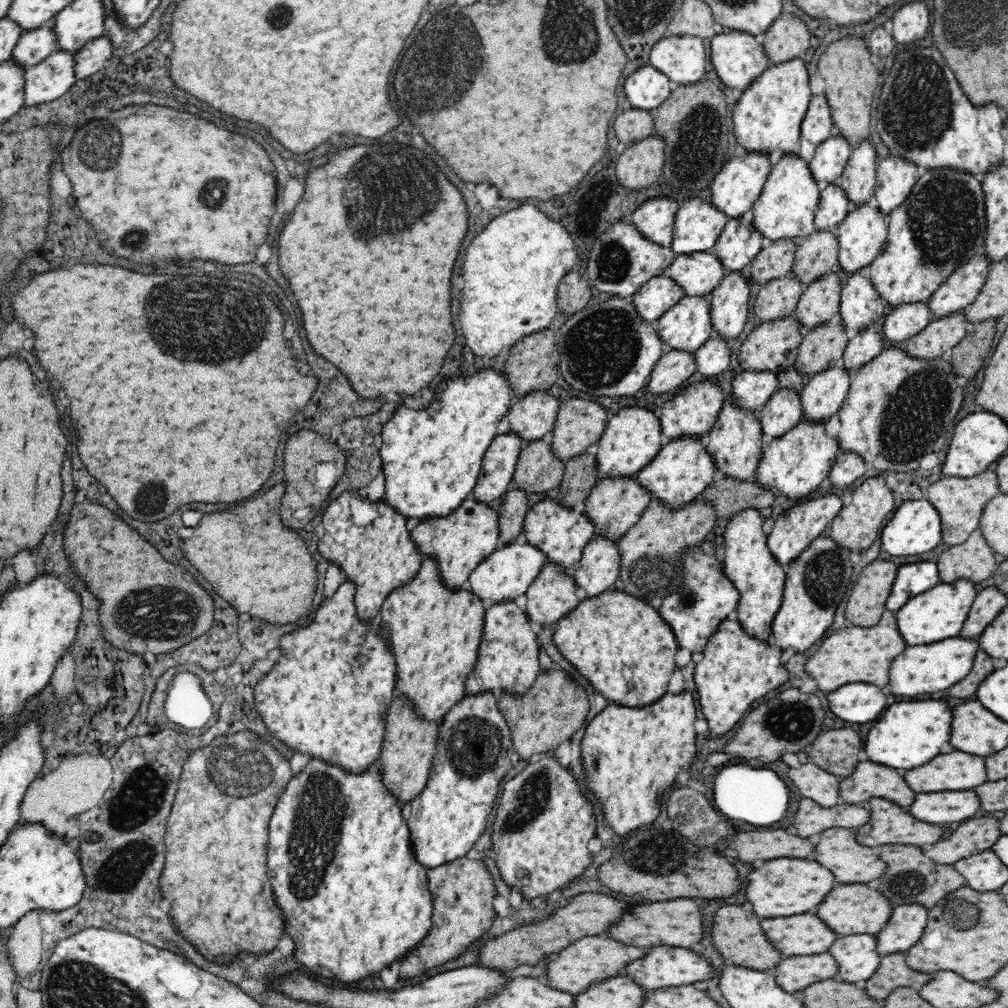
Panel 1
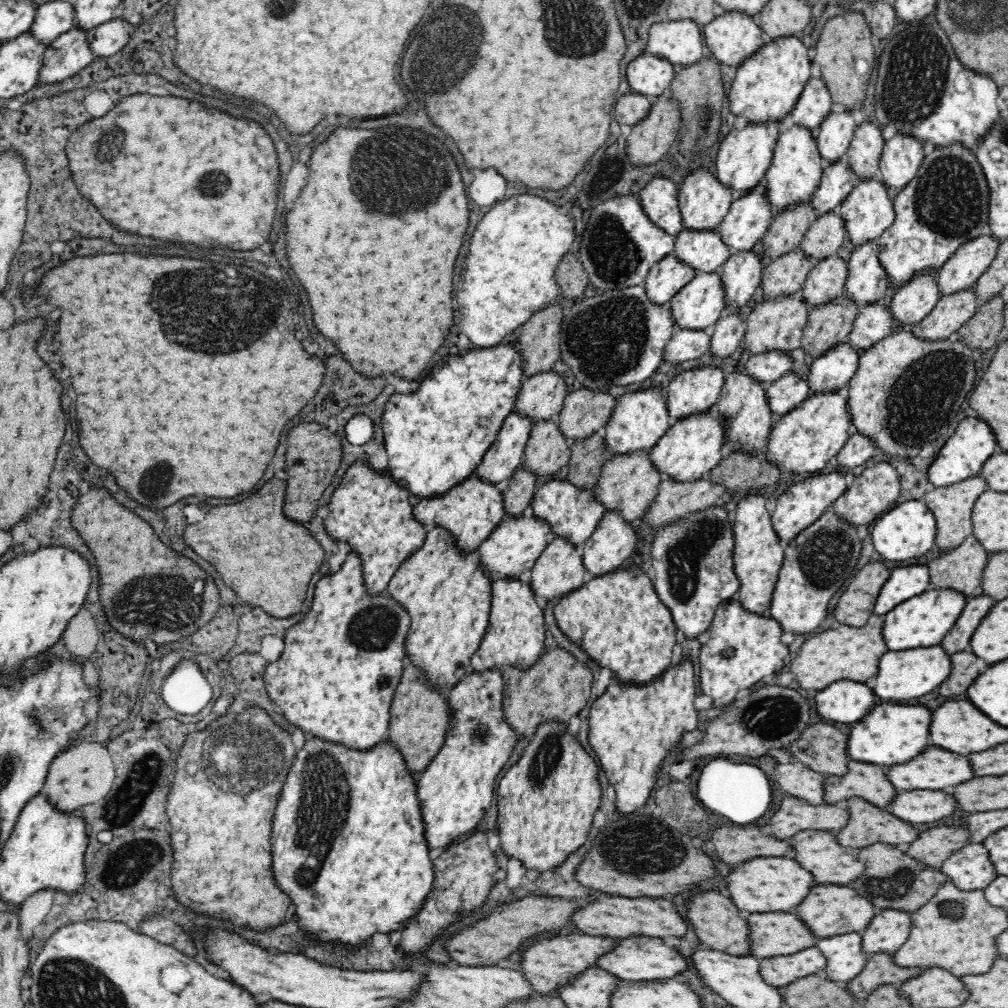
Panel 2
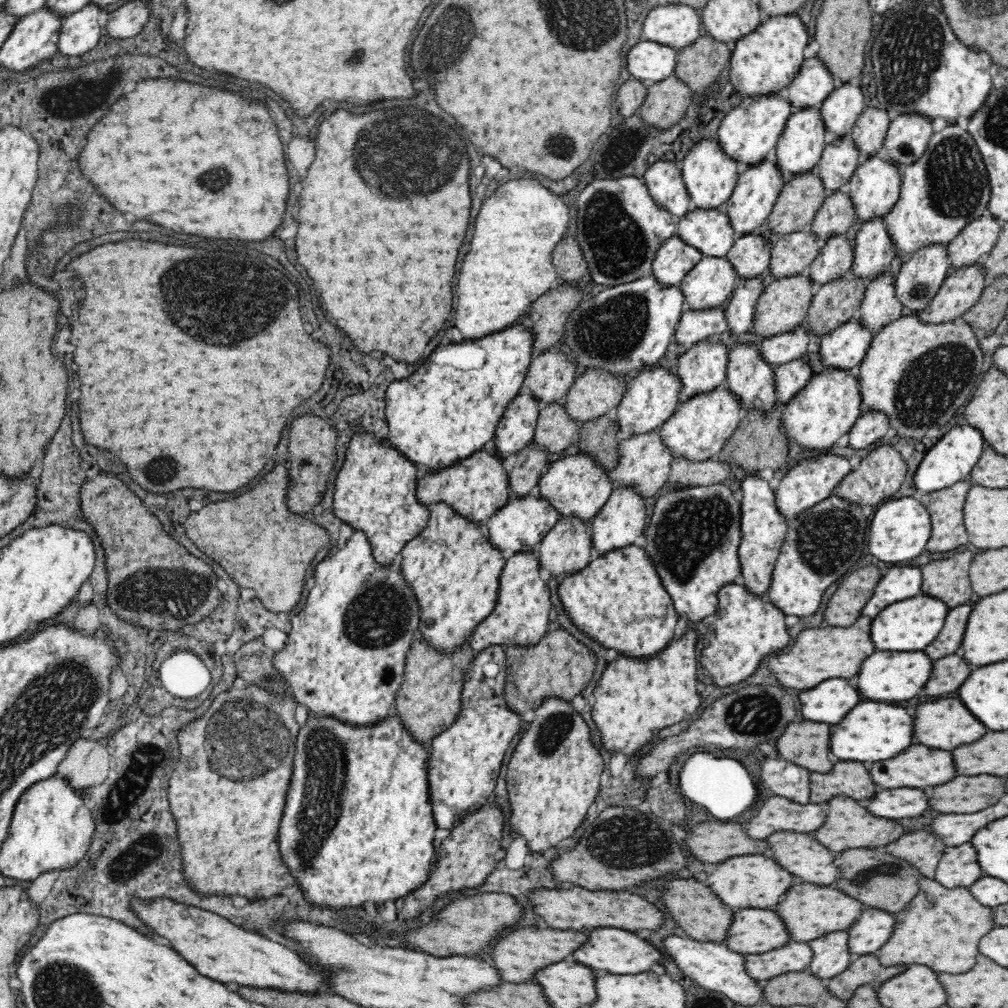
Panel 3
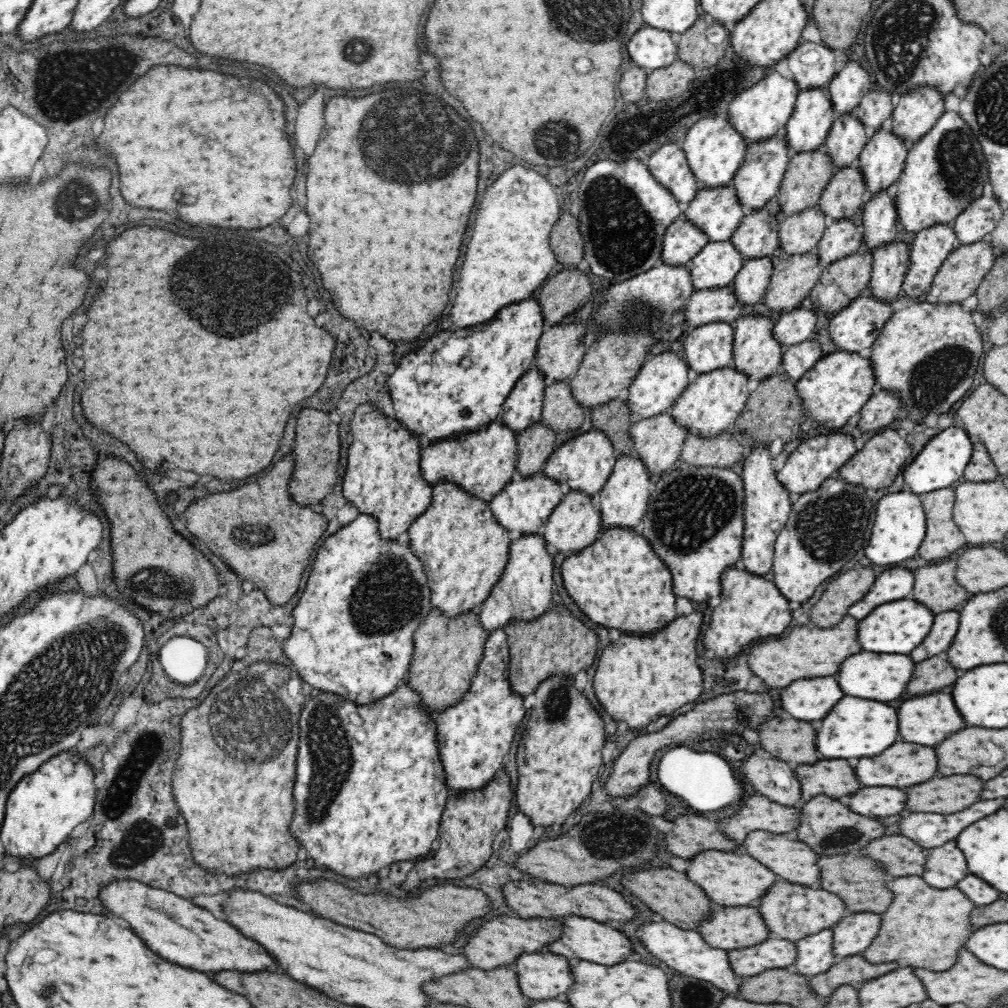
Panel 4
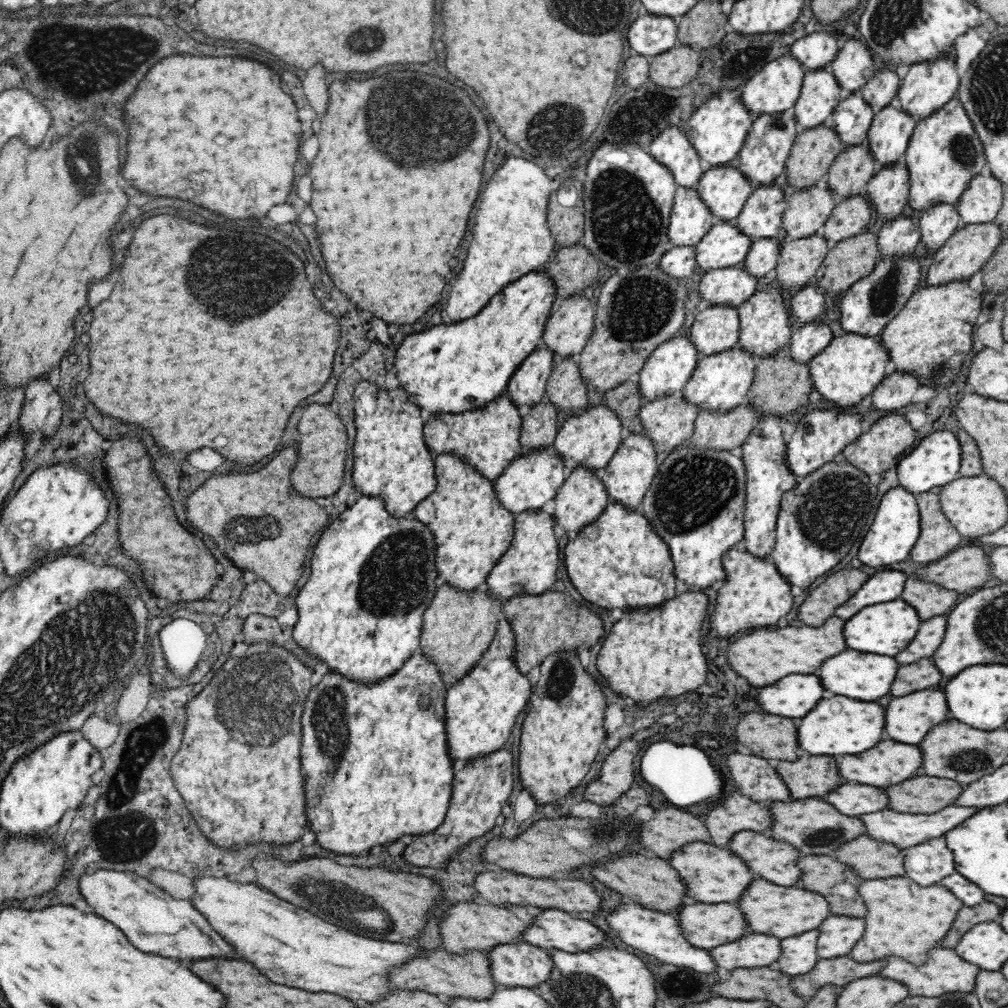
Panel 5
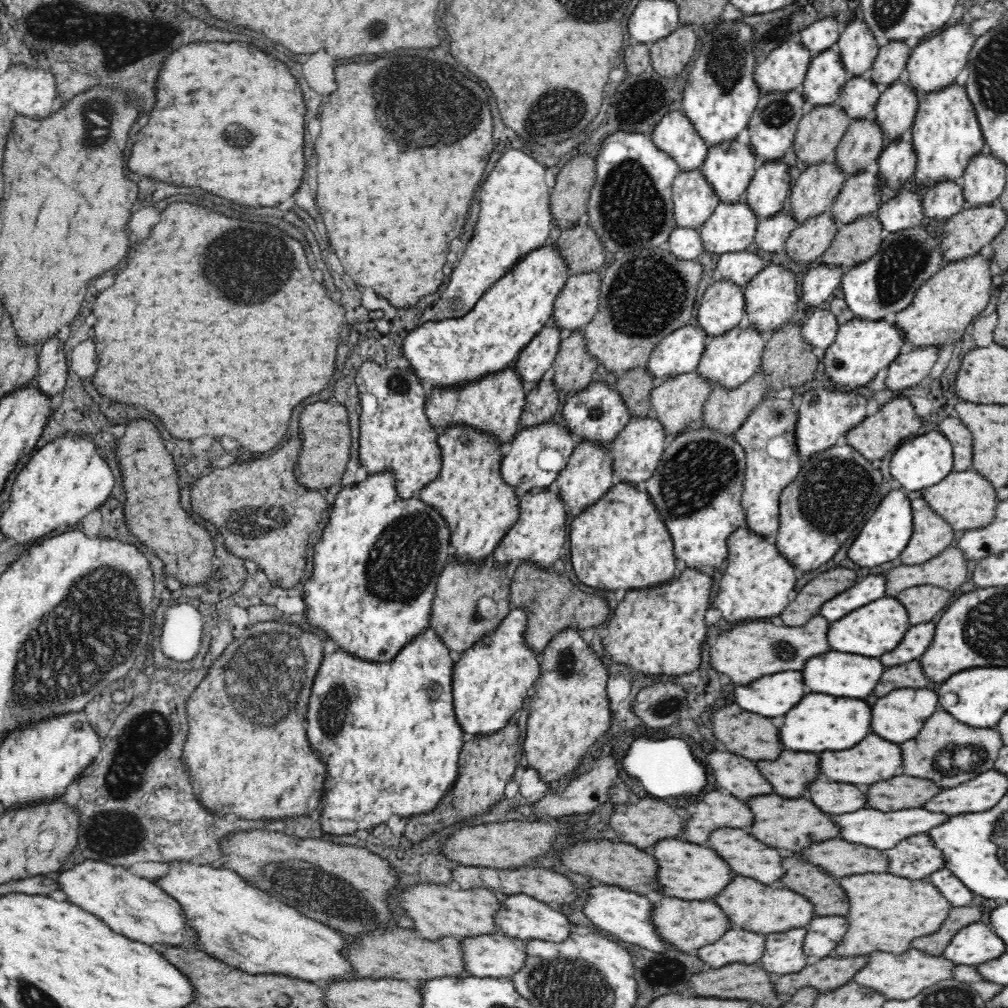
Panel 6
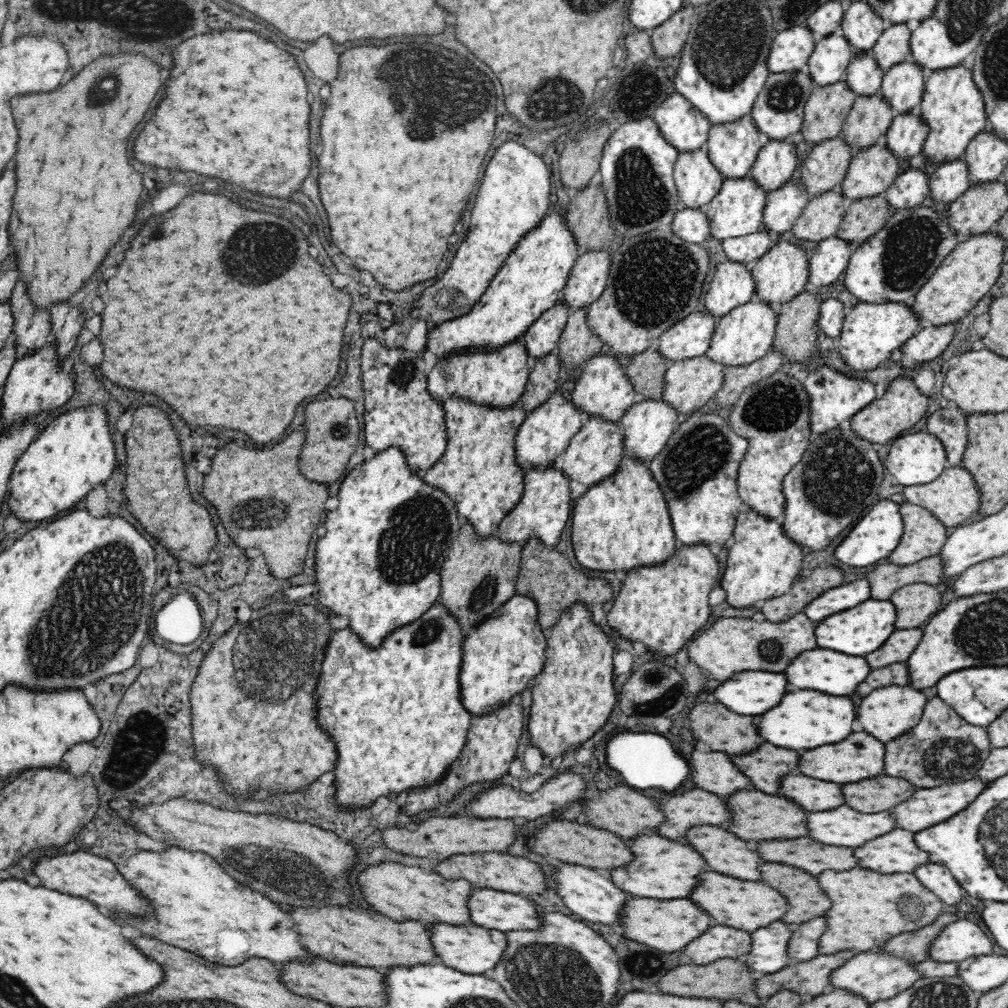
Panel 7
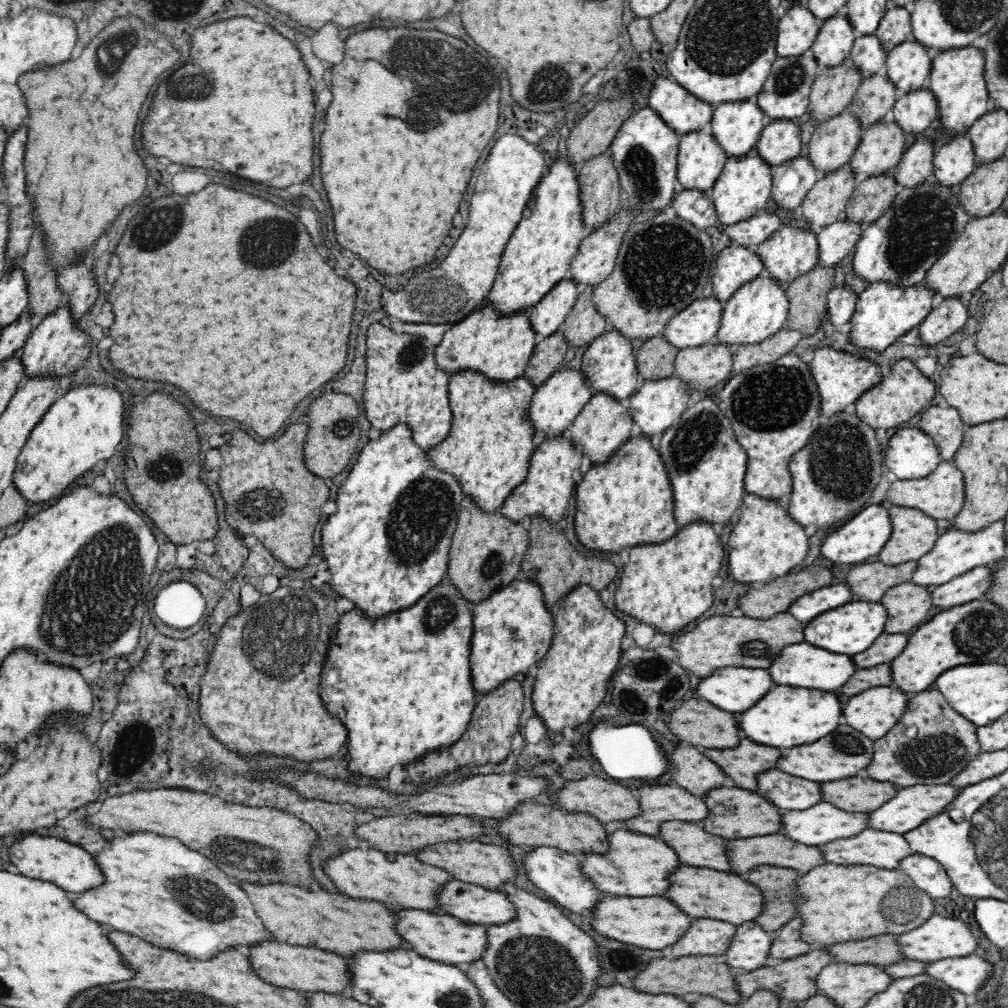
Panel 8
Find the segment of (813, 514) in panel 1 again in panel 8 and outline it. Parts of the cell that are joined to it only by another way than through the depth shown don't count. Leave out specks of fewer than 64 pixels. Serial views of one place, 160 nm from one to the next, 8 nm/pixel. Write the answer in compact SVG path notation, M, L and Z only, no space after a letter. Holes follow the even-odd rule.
M832 348L815 350L809 369L820 393L820 414L823 419L854 407L856 402L858 402L857 400L867 390L876 387L880 383L880 378L882 378L882 372L876 363L870 362L863 357L859 358L848 353L833 350Z

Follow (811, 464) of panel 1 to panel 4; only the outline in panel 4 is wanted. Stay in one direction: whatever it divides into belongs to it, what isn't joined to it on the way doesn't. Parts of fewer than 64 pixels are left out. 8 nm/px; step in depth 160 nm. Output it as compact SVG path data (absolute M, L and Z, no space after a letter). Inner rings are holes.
M838 350L823 356L795 385L796 395L803 405L803 416L825 428L824 432L840 432L852 416L862 411L876 390L867 353Z

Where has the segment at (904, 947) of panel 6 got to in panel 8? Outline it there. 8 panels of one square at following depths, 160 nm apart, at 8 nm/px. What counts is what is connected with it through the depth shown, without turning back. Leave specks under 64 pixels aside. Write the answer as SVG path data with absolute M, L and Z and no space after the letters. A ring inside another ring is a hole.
M826 863L815 866L797 882L799 896L805 898L798 908L804 920L801 935L813 948L866 940L878 934L901 935L920 928L934 912L930 896L918 890L900 868L886 870L870 865Z

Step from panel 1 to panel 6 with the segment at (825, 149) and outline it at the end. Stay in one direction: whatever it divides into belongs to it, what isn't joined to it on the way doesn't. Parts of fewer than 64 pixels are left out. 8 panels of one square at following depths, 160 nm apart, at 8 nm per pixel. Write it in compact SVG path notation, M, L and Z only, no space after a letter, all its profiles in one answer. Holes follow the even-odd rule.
M851 21L840 33L836 49L848 77L867 76L879 53L876 39L864 21Z

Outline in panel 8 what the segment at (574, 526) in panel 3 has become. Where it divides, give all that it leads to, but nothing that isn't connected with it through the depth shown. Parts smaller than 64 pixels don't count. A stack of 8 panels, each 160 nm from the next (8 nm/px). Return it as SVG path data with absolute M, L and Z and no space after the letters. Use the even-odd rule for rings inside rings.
M596 393L584 406L583 411L569 424L562 436L570 441L582 456L586 455L592 466L603 465L628 439L634 436L632 415L628 412L626 404L613 400L610 395Z

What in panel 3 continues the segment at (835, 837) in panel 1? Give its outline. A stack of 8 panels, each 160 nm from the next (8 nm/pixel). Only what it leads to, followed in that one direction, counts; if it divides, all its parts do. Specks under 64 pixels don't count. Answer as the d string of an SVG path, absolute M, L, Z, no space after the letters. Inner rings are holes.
M776 832L774 836L768 836L766 842L772 846L774 860L784 866L784 870L804 882L828 886L838 878L840 868L834 864L834 851L824 848L812 836L814 834Z

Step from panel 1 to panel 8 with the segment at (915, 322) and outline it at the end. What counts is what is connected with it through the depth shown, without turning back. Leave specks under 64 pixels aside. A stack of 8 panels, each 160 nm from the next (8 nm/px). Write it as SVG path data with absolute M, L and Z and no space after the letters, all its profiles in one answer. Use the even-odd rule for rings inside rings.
M958 136L936 152L933 174L945 188L957 189L978 167L968 136Z

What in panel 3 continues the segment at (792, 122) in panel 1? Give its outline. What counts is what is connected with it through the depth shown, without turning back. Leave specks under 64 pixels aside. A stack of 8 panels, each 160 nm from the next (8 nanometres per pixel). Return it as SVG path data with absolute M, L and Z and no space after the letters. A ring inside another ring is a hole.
M799 15L764 18L754 32L735 42L729 62L730 83L734 85L740 97L749 100L780 92L786 93L806 59L804 49L810 39Z

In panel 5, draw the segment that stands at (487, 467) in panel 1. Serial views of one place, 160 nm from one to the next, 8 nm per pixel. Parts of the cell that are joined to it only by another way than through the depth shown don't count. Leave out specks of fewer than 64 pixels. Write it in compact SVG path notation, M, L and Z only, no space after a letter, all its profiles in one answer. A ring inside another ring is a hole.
M544 345L527 356L512 375L505 392L516 408L532 408L546 402L546 385L555 363L552 351Z

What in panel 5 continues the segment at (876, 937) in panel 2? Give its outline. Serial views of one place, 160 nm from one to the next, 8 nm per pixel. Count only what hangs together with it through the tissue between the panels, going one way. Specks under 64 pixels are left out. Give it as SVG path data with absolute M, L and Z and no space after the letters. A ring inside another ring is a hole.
M830 915L820 925L820 936L817 940L821 959L850 955L852 948L864 936L866 921L860 917Z

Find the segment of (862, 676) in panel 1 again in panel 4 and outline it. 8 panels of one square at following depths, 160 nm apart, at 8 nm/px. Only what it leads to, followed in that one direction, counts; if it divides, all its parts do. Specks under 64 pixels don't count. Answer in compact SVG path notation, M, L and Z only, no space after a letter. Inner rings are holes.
M846 616L834 628L795 627L780 640L771 639L762 644L756 643L748 654L748 666L768 686L786 688L788 684L800 678L834 676L840 670L840 664L848 656L858 652L862 652L862 646L858 644L858 622L852 616Z

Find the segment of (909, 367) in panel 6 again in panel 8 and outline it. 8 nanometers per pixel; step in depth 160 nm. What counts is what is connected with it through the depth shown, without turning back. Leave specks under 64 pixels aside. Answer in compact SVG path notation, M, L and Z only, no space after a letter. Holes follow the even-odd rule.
M966 296L936 302L931 313L916 328L918 337L922 339L918 346L922 348L934 346L962 329L968 320L967 304Z

